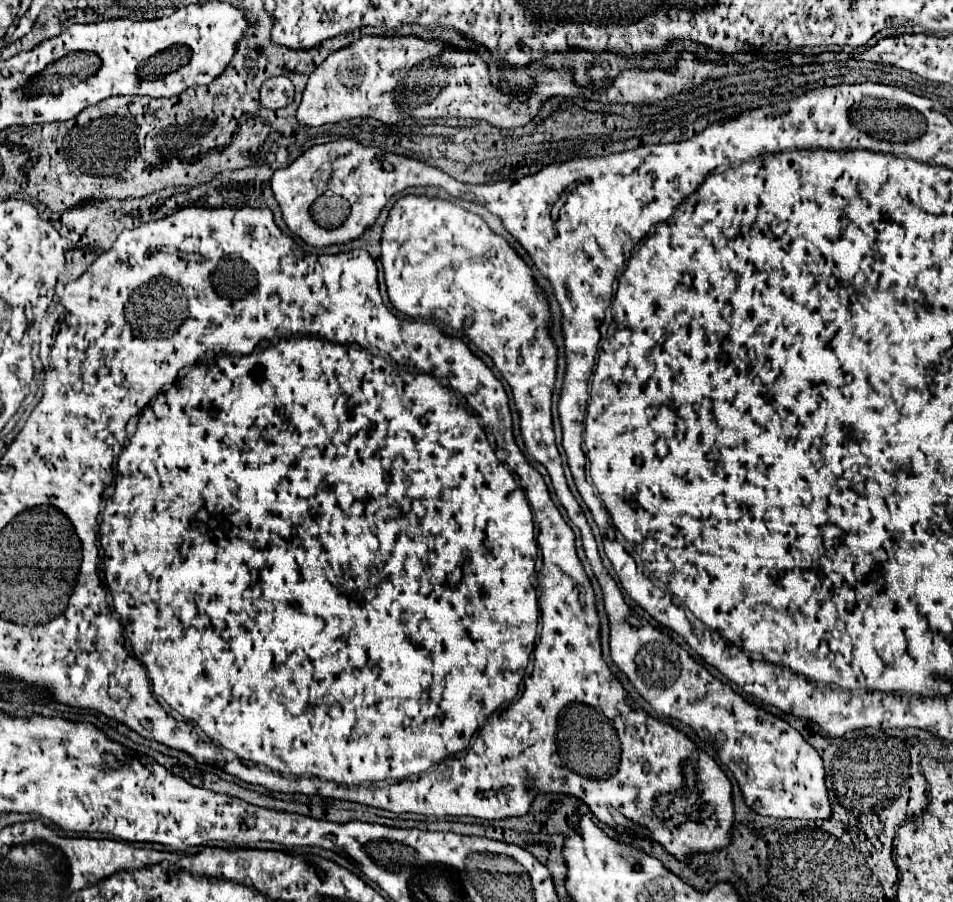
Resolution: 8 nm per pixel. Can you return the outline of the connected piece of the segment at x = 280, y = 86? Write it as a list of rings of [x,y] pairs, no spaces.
[[[282,77],[282,81],[272,81],[272,85],[264,83],[260,89],[260,101],[268,109],[280,109],[294,101],[294,85],[288,77]]]

